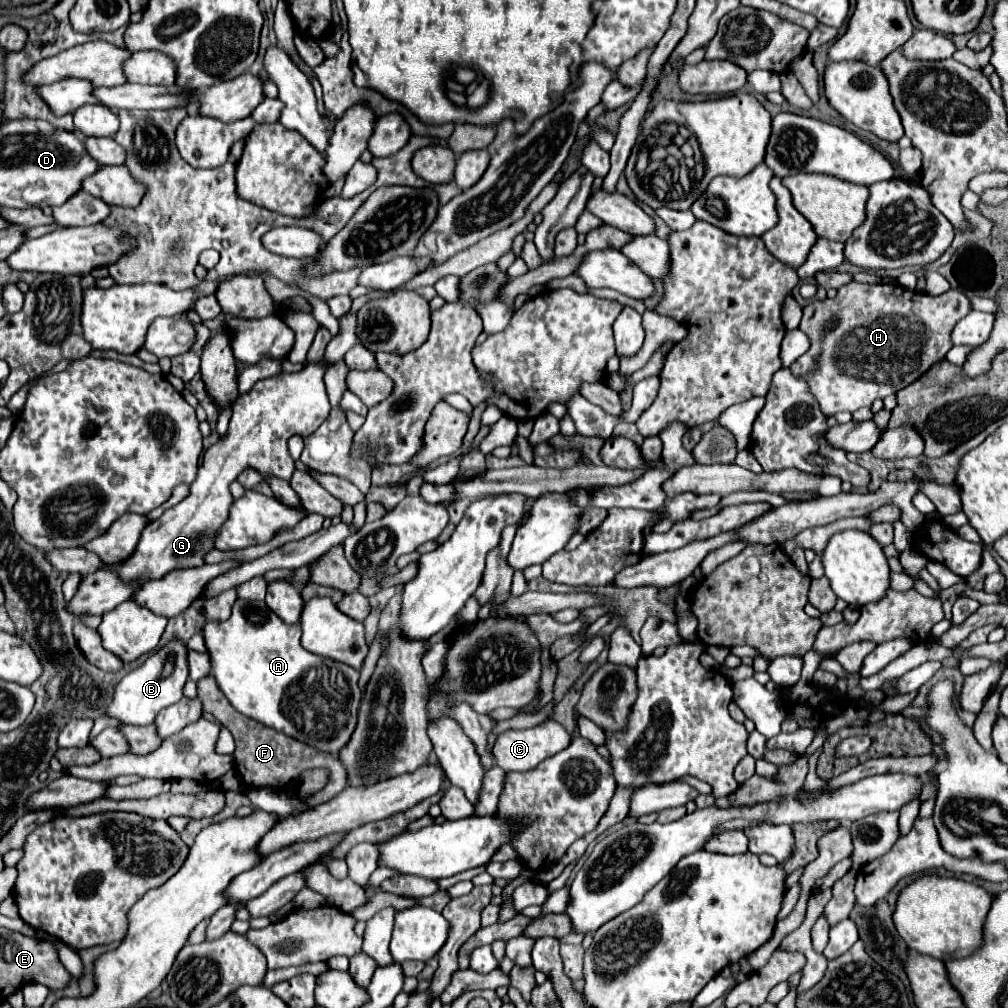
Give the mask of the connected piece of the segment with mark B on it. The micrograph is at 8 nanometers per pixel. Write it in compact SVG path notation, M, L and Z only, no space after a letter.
M172 639L164 647L160 647L154 655L146 659L146 663L134 671L130 671L118 685L114 693L114 701L108 707L106 715L116 717L122 725L152 725L156 715L180 701L184 697L182 689L188 679L188 647L182 639Z

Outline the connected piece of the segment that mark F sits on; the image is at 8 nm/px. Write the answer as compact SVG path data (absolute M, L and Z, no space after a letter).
M212 675L200 679L198 683L198 699L202 701L204 711L208 711L210 715L216 717L218 723L222 723L234 737L236 741L236 751L234 751L234 767L240 773L244 785L248 787L272 787L272 789L286 789L292 783L298 781L298 777L308 771L308 769L328 769L328 783L322 791L304 797L304 803L310 807L316 807L320 803L330 801L332 797L336 797L344 787L346 787L346 771L342 767L342 763L338 761L338 755L330 755L330 753L322 753L316 751L292 737L286 737L282 733L276 733L272 729L266 729L262 725L258 725L256 721L252 721L250 717L244 717L242 713L236 713L236 709L232 709L232 705L226 701L224 693L220 693L220 687L216 685L216 679Z

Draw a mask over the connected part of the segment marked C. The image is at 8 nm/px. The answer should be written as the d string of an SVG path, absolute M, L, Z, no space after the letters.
M548 719L546 723L540 723L532 729L508 729L498 735L494 743L494 757L496 765L504 771L530 771L546 757L566 749L570 745L570 733L556 721Z

